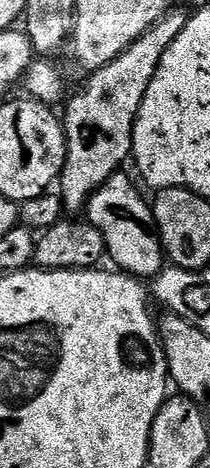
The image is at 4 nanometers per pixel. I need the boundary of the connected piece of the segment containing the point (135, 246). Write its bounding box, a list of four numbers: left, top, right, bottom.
[85,170,165,278]

